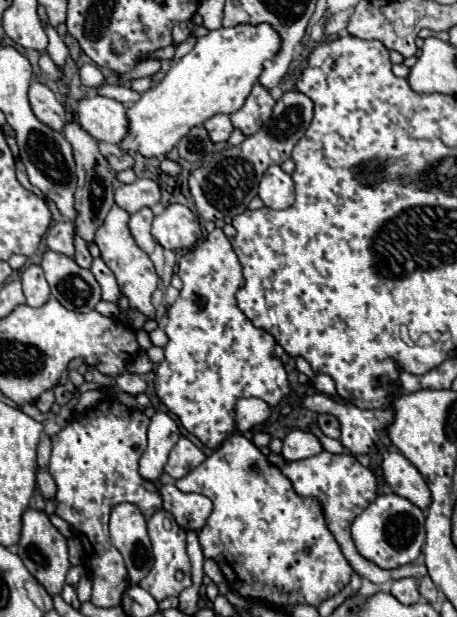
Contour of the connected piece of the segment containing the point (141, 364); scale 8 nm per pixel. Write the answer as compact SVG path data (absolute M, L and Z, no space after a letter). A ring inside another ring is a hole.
M140 354L128 364L128 372L134 372L134 374L148 374L152 370L154 370L154 364L150 362L148 354Z

